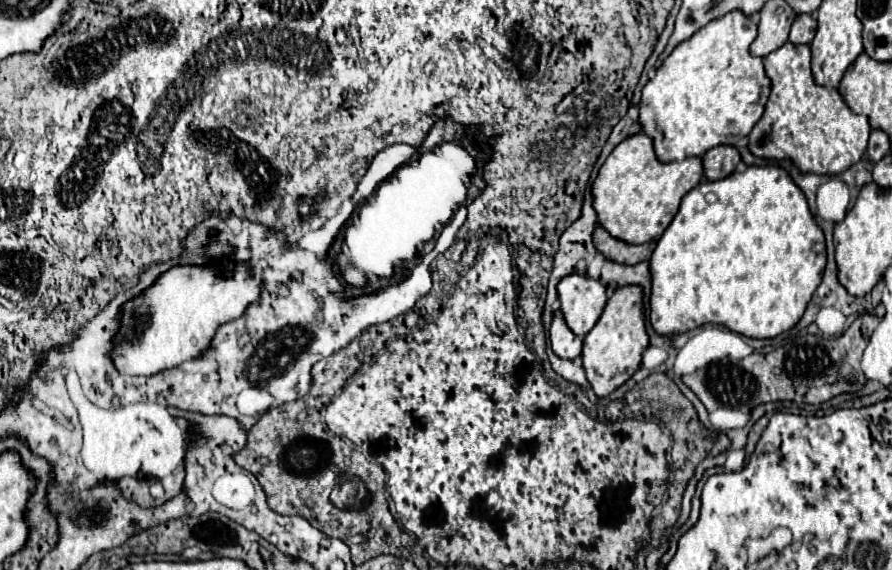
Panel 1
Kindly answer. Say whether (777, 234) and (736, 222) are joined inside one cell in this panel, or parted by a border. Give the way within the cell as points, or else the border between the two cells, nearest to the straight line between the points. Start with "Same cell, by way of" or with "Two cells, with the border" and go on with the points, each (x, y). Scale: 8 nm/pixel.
Same cell, by way of (752, 233)

